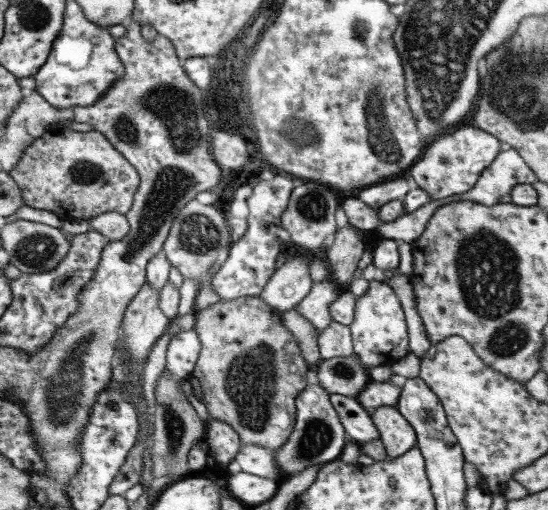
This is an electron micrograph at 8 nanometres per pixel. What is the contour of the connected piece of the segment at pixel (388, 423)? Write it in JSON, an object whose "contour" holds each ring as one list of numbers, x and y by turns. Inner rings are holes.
{"contour":[[381,405,370,416,371,422,379,433,387,461,407,452,416,443,416,436,411,425,398,413,395,406]]}

